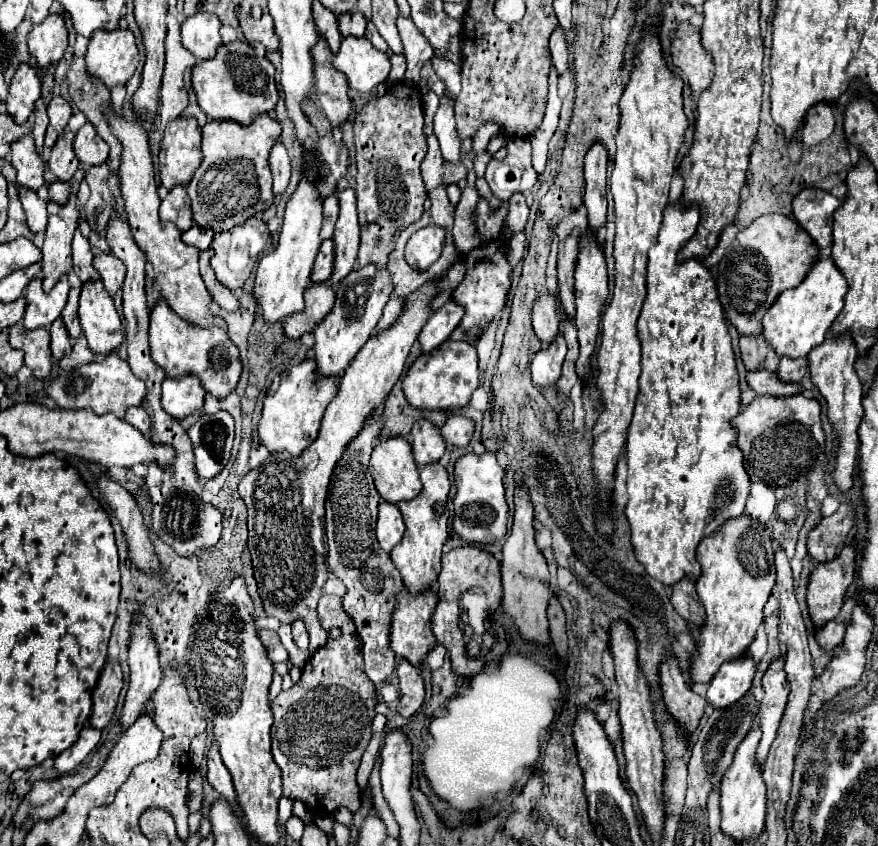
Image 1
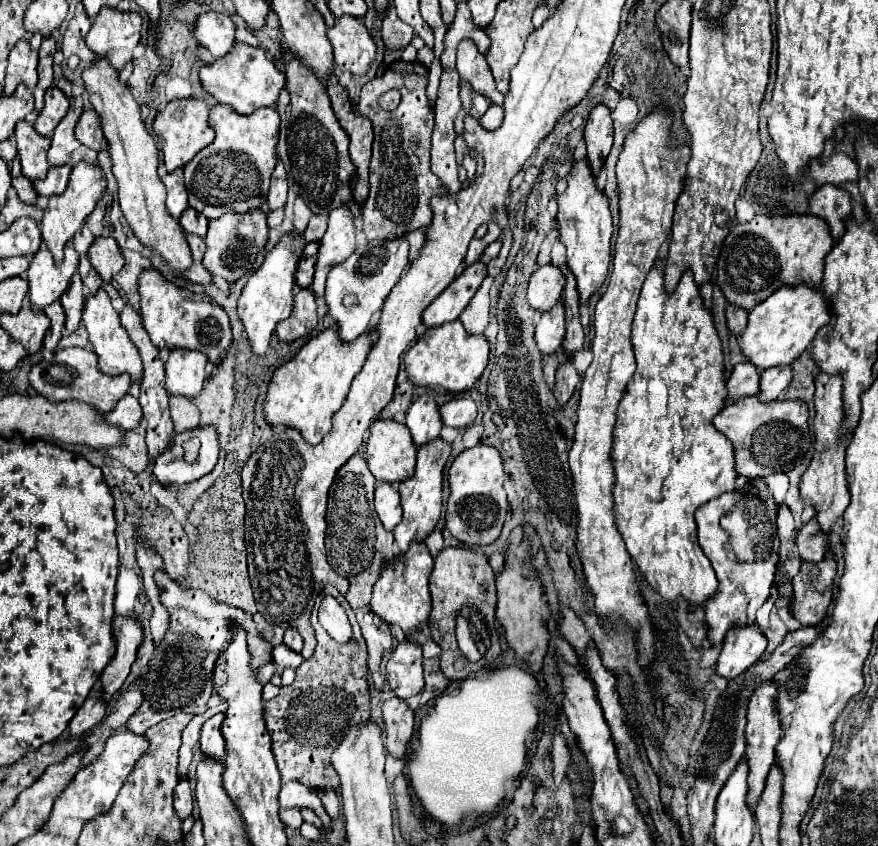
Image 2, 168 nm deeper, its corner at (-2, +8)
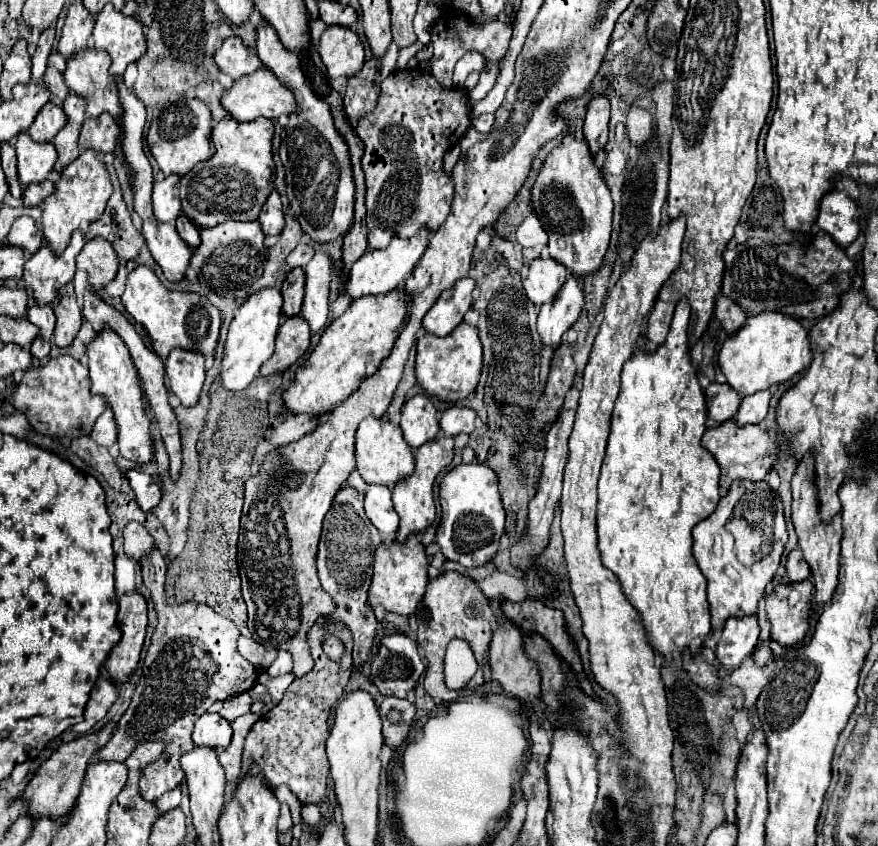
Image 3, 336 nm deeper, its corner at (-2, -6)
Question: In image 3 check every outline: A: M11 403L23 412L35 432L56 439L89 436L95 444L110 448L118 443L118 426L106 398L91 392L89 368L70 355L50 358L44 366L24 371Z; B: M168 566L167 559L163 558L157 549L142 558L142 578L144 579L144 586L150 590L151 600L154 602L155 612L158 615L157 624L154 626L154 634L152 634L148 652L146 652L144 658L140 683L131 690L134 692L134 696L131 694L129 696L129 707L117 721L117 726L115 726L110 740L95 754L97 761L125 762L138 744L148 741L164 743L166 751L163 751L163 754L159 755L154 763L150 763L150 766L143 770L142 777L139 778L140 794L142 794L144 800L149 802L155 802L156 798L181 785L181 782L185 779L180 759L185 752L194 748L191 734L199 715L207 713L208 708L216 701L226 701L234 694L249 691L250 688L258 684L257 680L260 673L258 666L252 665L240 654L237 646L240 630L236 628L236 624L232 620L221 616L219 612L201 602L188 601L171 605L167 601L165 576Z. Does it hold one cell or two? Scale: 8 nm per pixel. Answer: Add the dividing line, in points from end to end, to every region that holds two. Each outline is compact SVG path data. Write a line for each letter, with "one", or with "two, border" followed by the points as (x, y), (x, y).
A: two, border (109, 407), (95, 420), (89, 435)
B: one

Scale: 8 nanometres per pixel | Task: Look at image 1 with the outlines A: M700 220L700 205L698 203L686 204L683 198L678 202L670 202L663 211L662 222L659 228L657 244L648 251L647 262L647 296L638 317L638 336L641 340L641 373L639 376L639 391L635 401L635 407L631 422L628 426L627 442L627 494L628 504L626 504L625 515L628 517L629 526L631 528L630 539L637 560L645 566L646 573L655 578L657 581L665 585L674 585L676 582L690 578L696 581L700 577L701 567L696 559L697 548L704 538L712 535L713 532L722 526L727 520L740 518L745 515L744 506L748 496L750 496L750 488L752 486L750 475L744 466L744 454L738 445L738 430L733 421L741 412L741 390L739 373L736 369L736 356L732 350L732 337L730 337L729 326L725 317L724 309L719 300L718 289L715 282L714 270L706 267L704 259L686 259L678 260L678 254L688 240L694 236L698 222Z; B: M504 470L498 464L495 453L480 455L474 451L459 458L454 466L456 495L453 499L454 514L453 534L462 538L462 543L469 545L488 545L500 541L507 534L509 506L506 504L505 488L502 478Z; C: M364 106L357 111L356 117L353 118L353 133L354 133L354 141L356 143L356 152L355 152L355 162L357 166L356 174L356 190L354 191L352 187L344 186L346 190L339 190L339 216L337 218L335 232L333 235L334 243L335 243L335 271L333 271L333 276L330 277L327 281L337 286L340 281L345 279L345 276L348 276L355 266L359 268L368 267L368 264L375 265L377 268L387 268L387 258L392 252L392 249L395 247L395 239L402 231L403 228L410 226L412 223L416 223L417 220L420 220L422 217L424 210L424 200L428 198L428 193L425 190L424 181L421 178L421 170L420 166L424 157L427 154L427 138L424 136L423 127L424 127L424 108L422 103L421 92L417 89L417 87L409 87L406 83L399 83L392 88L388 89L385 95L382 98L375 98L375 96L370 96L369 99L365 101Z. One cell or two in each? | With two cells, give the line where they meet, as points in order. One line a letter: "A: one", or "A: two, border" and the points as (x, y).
A: one
B: one
C: two, border (355, 190), (356, 215), (359, 226), (359, 248), (356, 265)

